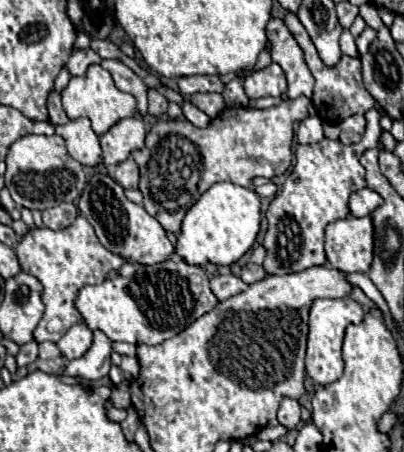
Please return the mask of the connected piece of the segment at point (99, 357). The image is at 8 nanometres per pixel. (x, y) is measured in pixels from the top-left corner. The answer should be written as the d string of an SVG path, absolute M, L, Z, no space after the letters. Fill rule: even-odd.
M94 332L92 348L84 356L70 360L64 374L74 376L74 378L84 378L90 382L100 380L108 376L110 352L112 352L112 342L102 332Z

